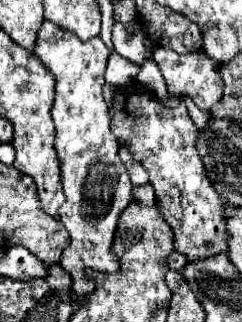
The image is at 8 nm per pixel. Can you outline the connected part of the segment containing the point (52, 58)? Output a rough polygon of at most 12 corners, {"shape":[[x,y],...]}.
{"shape":[[45,20],[33,54],[71,236],[59,264],[87,298],[133,188],[101,92],[109,50]]}

